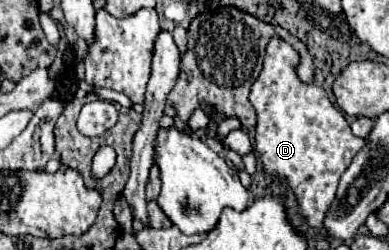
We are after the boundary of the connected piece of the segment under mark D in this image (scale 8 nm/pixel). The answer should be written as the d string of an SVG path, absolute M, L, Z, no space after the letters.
M273 37L267 45L263 69L261 69L259 77L255 79L251 93L249 93L249 101L257 113L255 151L259 153L265 173L281 177L283 183L293 189L293 193L297 197L299 215L303 215L311 227L321 227L325 213L335 197L339 177L343 175L343 171L349 167L353 157L363 149L363 145L367 141L361 137L355 137L351 133L351 127L349 127L343 111L331 103L331 99L323 87L303 83L297 77L297 71L295 71L297 65L299 65L299 53L281 37Z

